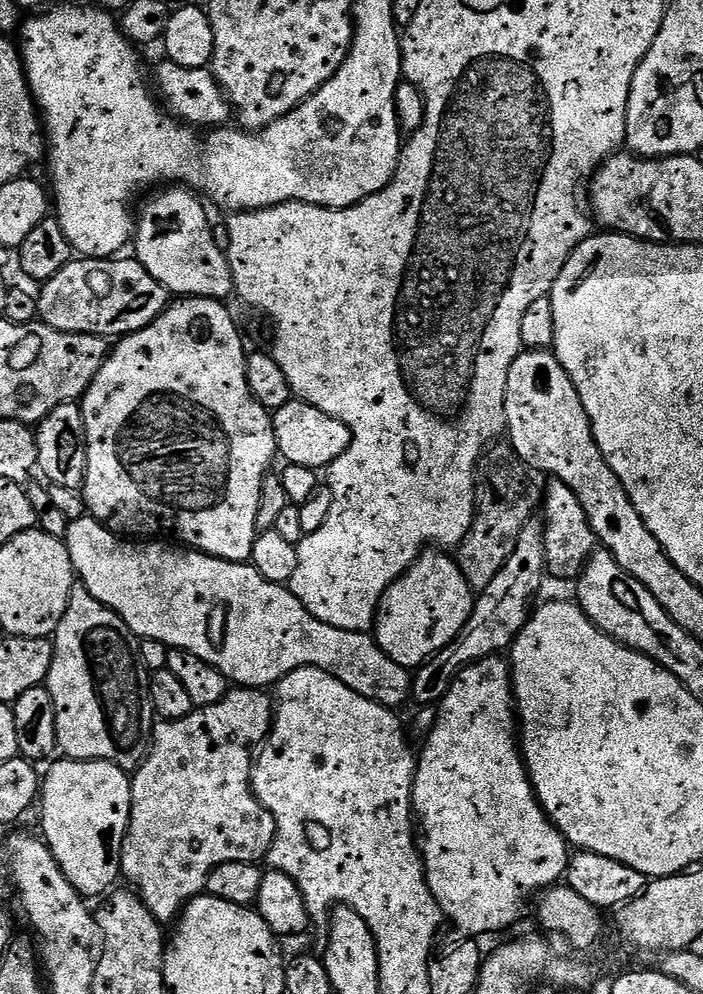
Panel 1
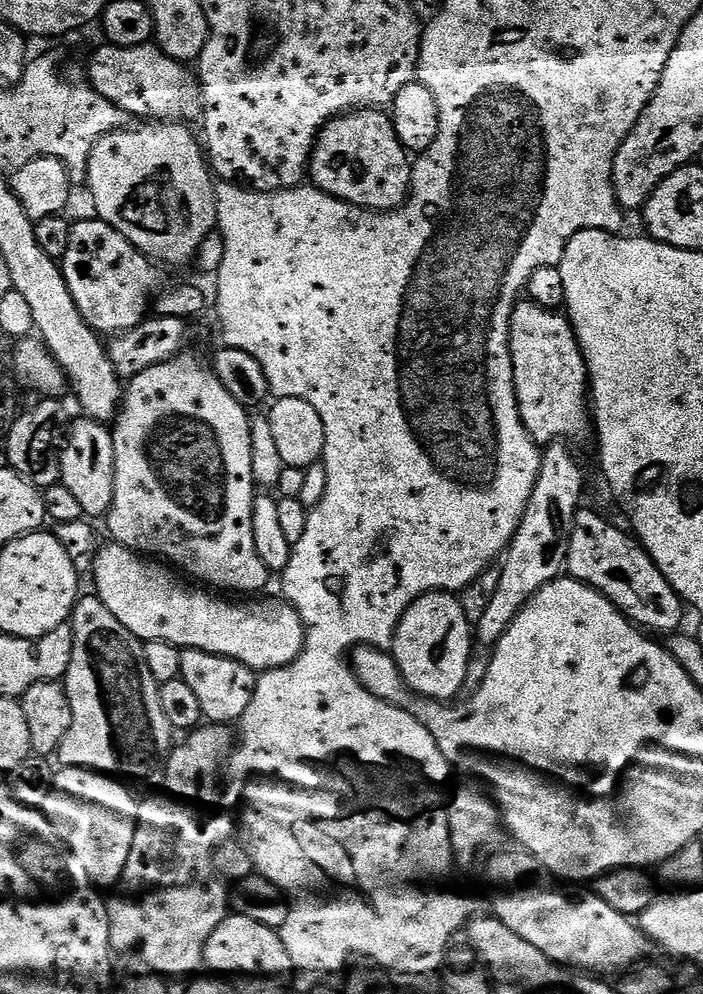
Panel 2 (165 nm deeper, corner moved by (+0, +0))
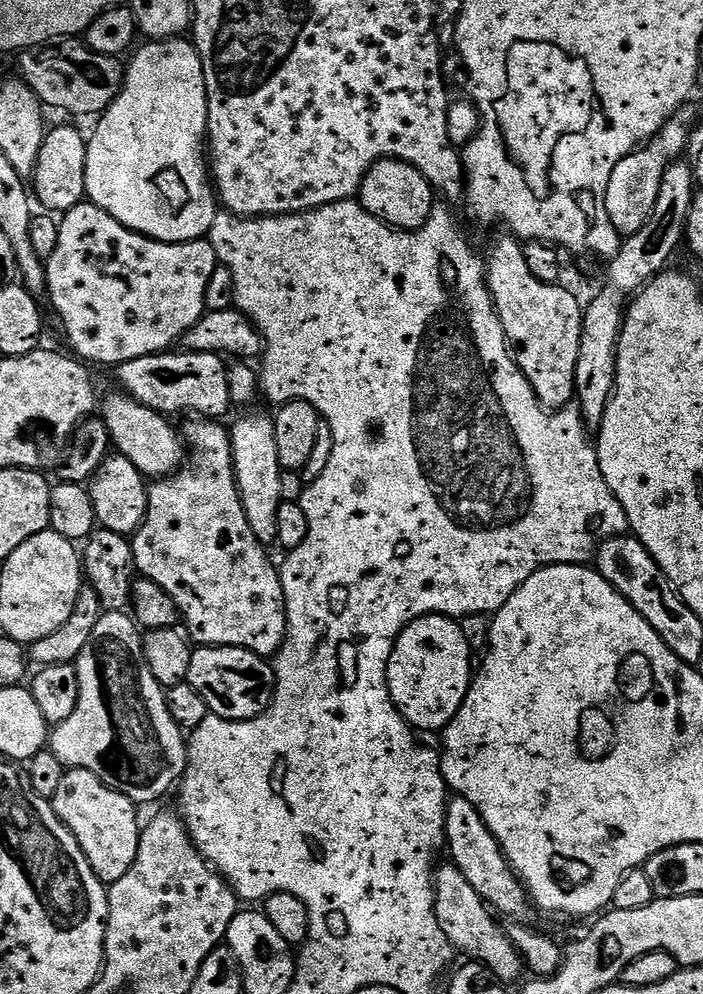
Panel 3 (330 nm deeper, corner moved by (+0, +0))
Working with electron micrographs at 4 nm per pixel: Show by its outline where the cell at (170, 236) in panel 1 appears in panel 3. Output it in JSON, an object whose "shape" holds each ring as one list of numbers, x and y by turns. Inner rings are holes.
{"shape":[[188,38,158,40,145,45,131,53,132,61,127,61,124,73,124,87,95,121,92,136,90,132,87,137,84,190,91,203,106,210,106,214,122,222,122,226,141,232,151,240,167,244,199,240,207,237,218,211,218,196,210,183,210,168,206,163,208,91,202,58,195,43]]}

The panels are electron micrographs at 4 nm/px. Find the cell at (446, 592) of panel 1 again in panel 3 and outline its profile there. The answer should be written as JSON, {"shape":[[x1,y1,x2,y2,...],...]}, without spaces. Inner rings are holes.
{"shape":[[423,616,400,631,388,663,388,689,394,706,413,729,443,733,468,693,474,675,472,659,473,653,453,617]]}

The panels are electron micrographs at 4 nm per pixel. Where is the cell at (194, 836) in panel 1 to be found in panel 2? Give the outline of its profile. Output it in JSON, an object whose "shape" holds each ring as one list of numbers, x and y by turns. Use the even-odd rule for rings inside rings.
{"shape":[[208,724,207,726,201,726,189,733,187,733,187,735,185,735,183,737,183,739,181,740,184,740,181,742,180,744,180,741,179,743,177,743,175,745,175,747,173,747,170,755,169,755,169,758,168,758,168,763,162,773,162,784,165,784,166,787,168,787,168,792,170,795,172,796,177,796,178,799,180,800,175,800,174,797,172,796,152,796,149,798,149,800,143,800,141,799,139,801,139,804,138,804,138,807,136,809,136,819,138,821,138,827,137,827,137,830,136,830,136,833,134,834,134,846,130,846,130,858,126,858,126,870,124,871,124,873,122,874,122,878,120,879,120,883,118,885,118,890,116,891,120,891,120,892,116,892,116,891,113,891,111,893,111,895,113,894,112,896,112,900,111,900,111,896,110,896,110,899,107,901,107,905,108,905,108,921,110,922,110,938,112,939,112,947,113,949,115,949,115,951,117,953,120,953,120,952,137,952,138,955,140,955,140,960,142,963,145,964,146,967,148,968,145,968,147,969,147,971,149,973,152,973,152,974,155,974,161,978,169,978,168,976,188,976,188,977,191,977,193,974,196,974,196,973,192,973,191,972,196,972,196,971,201,971,201,968,202,968,202,965,203,965,203,962,204,962,204,951,206,950,206,942,210,942,210,934,214,934,214,930,218,930,218,926,220,925,221,922,224,921,224,919,227,918,228,915,230,915,230,893,236,883,236,881,238,880,244,880,246,877,250,876,250,875,253,875,253,872,254,872,254,869,252,867,252,857,246,847,246,844,245,844,245,841,243,839,241,839,240,837,240,840,238,837,236,837,236,828,237,828,237,832,238,832,238,824,237,824,237,821,235,819,233,819,232,817,232,820,230,817,228,816,203,816,202,813,199,812,198,809,195,808,194,805,192,804,187,804,186,801,184,800,201,800,202,803,204,804,212,804,215,802,216,800,216,779,219,778,220,776,220,779,221,779,221,776,222,776,222,765,225,763,225,760,226,760,226,757,228,755,229,752,232,751,233,747,234,747,234,732,233,732,233,729,231,727,229,727,229,725,226,725,226,724]]}

